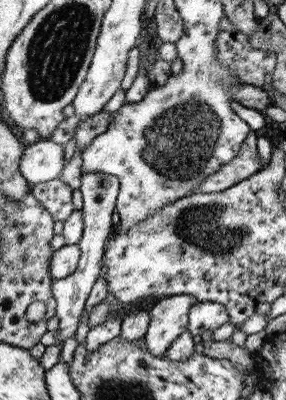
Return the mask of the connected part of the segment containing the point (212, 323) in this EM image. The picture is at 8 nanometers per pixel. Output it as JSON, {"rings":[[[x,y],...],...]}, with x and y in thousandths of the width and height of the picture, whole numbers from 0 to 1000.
{"rings":[[[692,755],[661,780],[661,815],[671,840],[699,840],[717,825],[755,825],[801,805],[801,785],[769,758]]]}

